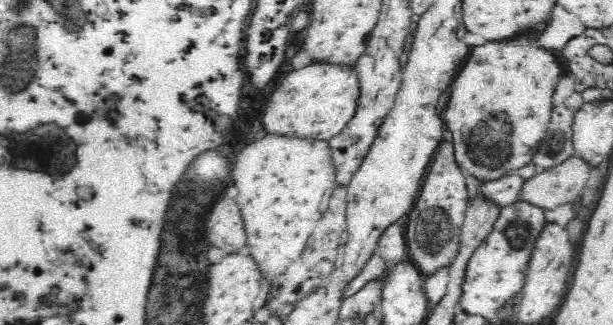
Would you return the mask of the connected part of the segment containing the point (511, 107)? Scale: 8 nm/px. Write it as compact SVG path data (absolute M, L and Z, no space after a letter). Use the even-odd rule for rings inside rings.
M527 33L509 41L491 41L481 47L473 47L469 53L469 61L463 65L461 73L458 72L447 89L439 114L444 120L444 125L451 129L451 135L455 137L453 143L457 163L473 184L496 180L510 173L521 174L530 171L537 147L547 136L546 131L550 126L555 105L554 93L558 81L564 75L564 67L556 51L551 53L535 43L537 37L539 33Z

